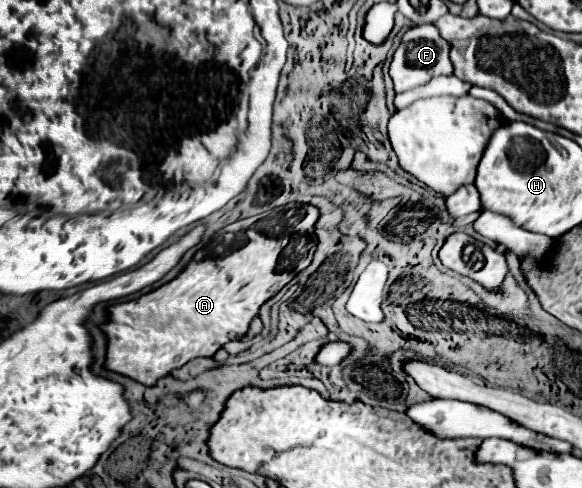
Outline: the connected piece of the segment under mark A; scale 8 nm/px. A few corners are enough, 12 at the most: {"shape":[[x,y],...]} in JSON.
{"shape":[[319,208],[219,230],[109,308],[107,368],[153,386],[249,332],[311,264]]}

